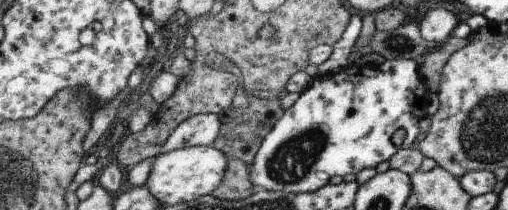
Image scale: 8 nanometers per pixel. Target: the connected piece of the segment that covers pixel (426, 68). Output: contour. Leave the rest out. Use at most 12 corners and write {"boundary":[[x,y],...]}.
{"boundary":[[451,36],[420,61],[429,93],[439,93],[445,62],[468,39]]}

